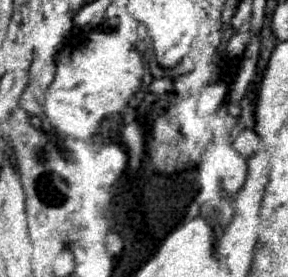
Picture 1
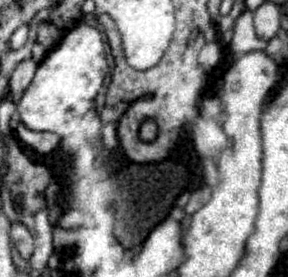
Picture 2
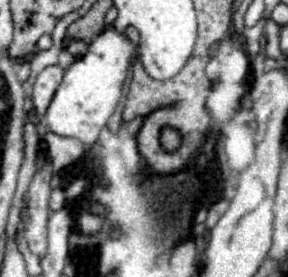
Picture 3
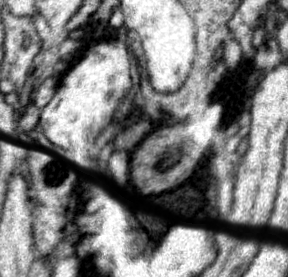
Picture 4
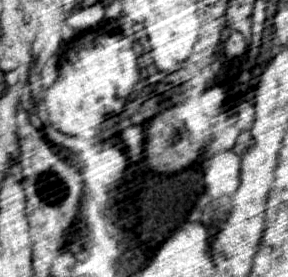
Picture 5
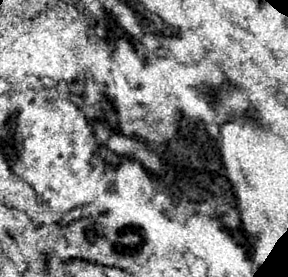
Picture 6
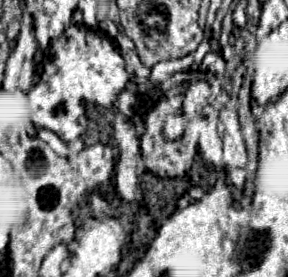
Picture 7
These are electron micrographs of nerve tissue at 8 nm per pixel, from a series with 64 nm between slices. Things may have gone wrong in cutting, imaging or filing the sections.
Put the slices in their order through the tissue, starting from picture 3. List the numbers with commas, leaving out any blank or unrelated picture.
3, 2, 4, 5, 1, 6, 7

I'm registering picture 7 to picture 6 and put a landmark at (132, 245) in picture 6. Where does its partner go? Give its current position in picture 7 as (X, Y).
(49, 196)

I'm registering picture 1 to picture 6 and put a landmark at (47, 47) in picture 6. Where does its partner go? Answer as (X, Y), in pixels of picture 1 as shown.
(181, 22)

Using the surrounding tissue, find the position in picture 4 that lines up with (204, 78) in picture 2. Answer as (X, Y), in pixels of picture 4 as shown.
(229, 99)

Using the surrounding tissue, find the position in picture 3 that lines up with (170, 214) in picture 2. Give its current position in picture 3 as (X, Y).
(190, 226)

